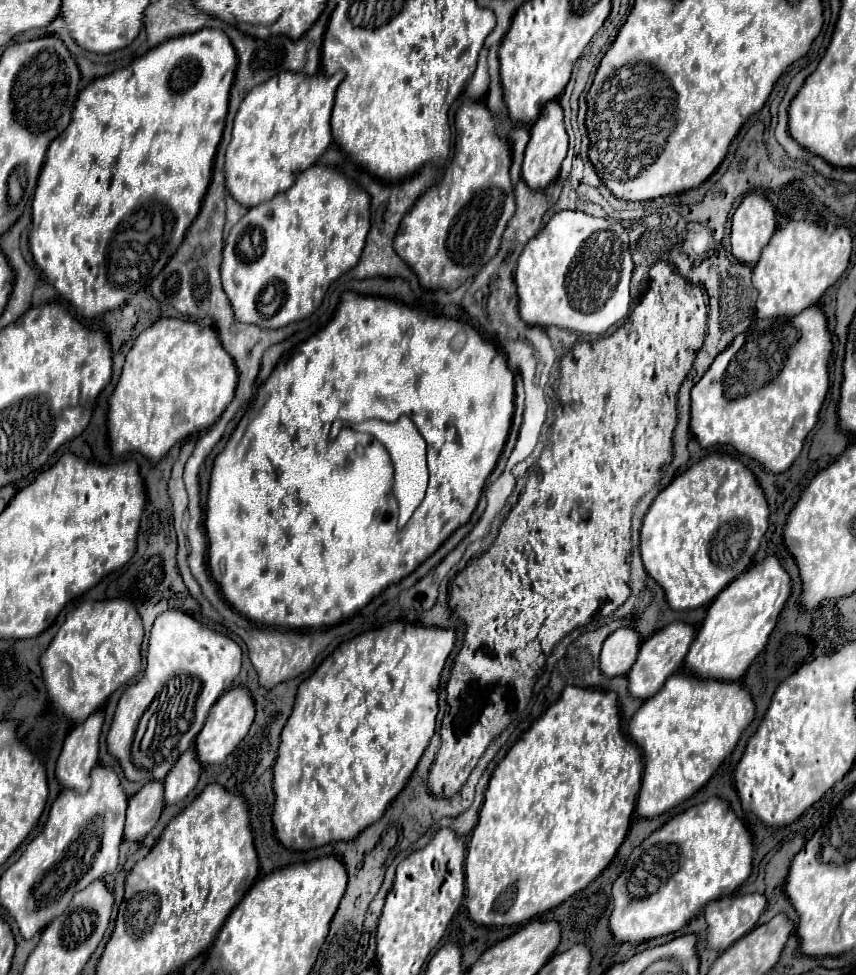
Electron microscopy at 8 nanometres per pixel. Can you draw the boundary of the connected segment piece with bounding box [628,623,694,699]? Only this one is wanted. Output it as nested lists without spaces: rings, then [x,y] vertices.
[[[670,623],[664,629],[656,631],[646,641],[642,641],[636,663],[628,671],[628,691],[630,691],[630,695],[636,697],[636,699],[652,697],[652,693],[656,693],[656,689],[660,689],[660,685],[664,685],[664,681],[678,671],[678,667],[682,665],[682,661],[684,661],[688,649],[690,649],[692,639],[694,639],[694,629],[690,625]]]

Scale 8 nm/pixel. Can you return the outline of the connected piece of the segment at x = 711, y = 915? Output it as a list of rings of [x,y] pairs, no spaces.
[[[760,893],[728,895],[710,901],[704,907],[704,917],[708,923],[706,947],[726,951],[734,941],[756,927],[764,907],[766,897]]]

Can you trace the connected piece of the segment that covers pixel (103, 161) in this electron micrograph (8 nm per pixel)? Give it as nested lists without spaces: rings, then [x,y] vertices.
[[[200,29],[196,33],[180,35],[160,43],[158,47],[150,49],[146,55],[130,63],[128,67],[114,71],[110,75],[98,77],[80,91],[68,129],[64,129],[64,133],[60,133],[60,137],[56,137],[56,141],[52,141],[52,145],[48,147],[46,163],[38,177],[38,185],[32,199],[32,231],[30,231],[30,251],[34,255],[34,263],[46,275],[50,285],[54,285],[56,291],[66,301],[70,301],[80,315],[94,319],[106,311],[122,307],[134,293],[144,289],[164,269],[168,259],[184,241],[186,229],[196,219],[200,211],[200,203],[210,183],[212,161],[222,137],[222,129],[228,113],[230,87],[236,75],[236,65],[238,65],[236,51],[232,49],[232,43],[228,41],[226,33],[222,29]]]

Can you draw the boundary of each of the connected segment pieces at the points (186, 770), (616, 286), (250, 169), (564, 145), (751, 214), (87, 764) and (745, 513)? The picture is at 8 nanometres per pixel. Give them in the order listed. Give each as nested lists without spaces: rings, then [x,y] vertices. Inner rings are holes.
[[[194,751],[184,753],[180,761],[170,769],[168,777],[164,779],[164,801],[166,805],[180,803],[198,783],[200,777],[200,763],[194,755]]]
[[[560,211],[546,223],[540,233],[536,233],[536,237],[526,243],[518,257],[514,281],[520,297],[520,317],[528,325],[560,327],[576,333],[602,335],[628,315],[632,269],[634,263],[630,257],[628,233],[618,221],[592,217],[582,211]]]
[[[336,71],[334,75],[300,75],[300,73],[278,73],[276,77],[264,81],[252,93],[244,97],[240,103],[240,109],[234,117],[234,129],[232,129],[232,141],[226,149],[226,165],[224,165],[224,177],[226,177],[226,189],[228,193],[244,207],[260,205],[260,201],[268,201],[268,197],[274,197],[276,193],[282,193],[288,185],[288,177],[292,181],[298,173],[312,167],[318,157],[328,149],[332,143],[330,133],[330,113],[334,105],[336,87],[344,79],[342,71]]]
[[[548,101],[538,117],[538,121],[532,125],[530,141],[526,145],[526,155],[522,163],[522,179],[532,189],[546,189],[560,173],[560,165],[568,151],[568,135],[562,121],[562,107],[558,101]]]
[[[758,193],[746,195],[732,217],[732,255],[740,263],[756,265],[774,231],[776,219],[770,201]]]
[[[96,711],[66,735],[62,753],[56,761],[56,779],[64,789],[74,789],[76,793],[88,791],[90,771],[98,761],[102,723],[104,715],[102,711]]]
[[[708,455],[678,475],[650,505],[640,529],[642,563],[666,591],[666,601],[672,609],[696,609],[710,605],[732,579],[750,567],[766,529],[768,503],[752,471],[730,455]]]

